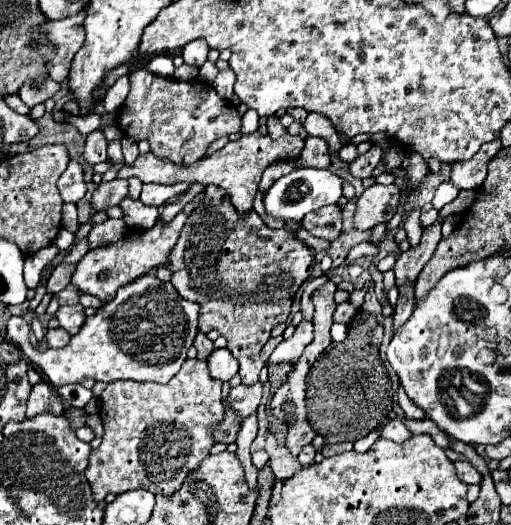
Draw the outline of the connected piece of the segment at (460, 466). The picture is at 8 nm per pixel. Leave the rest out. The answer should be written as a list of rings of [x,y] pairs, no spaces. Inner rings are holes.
[[[454,462],[454,466],[456,466],[456,472],[460,474],[460,478],[464,482],[468,482],[468,484],[480,484],[482,474],[470,462]]]

